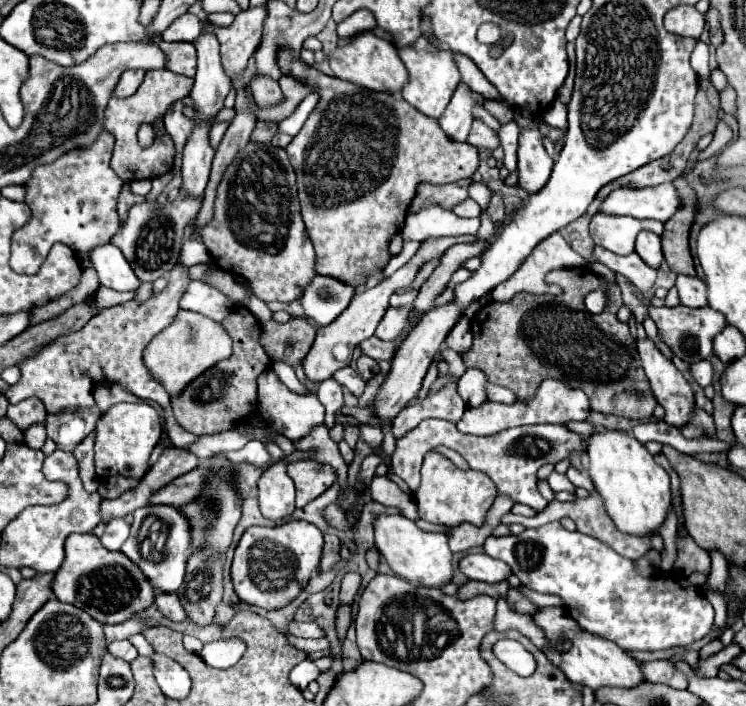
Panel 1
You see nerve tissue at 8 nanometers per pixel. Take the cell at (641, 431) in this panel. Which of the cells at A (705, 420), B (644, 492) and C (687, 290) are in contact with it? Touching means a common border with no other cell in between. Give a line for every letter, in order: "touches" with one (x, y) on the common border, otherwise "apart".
A: touches (695, 438)
B: touches (636, 438)
C: apart

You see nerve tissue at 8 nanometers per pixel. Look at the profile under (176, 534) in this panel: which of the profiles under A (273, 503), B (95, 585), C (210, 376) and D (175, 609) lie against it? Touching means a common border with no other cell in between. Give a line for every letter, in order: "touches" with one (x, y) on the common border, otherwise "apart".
A: apart
B: touches (140, 570)
C: apart
D: touches (165, 593)

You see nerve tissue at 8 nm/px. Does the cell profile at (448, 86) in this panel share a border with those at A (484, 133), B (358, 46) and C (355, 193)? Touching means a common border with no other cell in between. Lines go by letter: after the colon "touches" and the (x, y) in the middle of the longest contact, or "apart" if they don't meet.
A: apart
B: touches (404, 67)
C: touches (416, 108)

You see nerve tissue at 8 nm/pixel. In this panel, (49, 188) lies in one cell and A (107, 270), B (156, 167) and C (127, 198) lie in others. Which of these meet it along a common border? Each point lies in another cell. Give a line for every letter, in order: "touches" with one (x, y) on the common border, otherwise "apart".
A: touches (98, 245)
B: touches (112, 154)
C: touches (117, 203)

